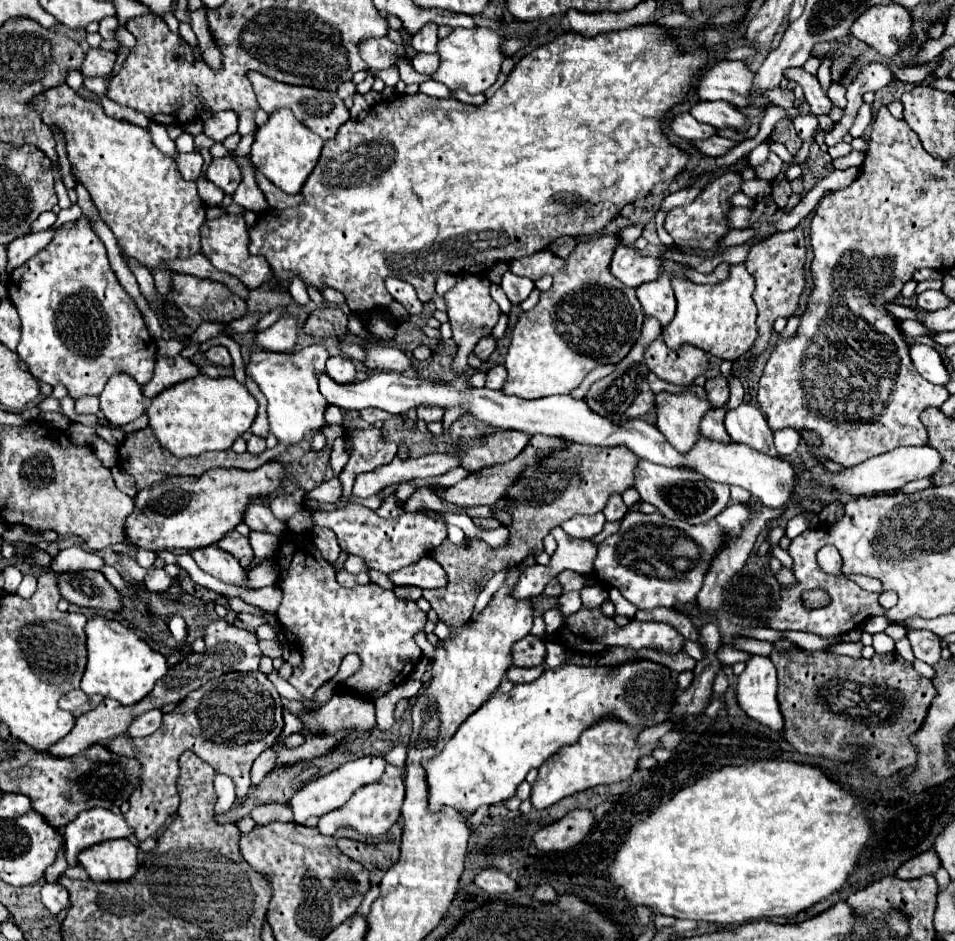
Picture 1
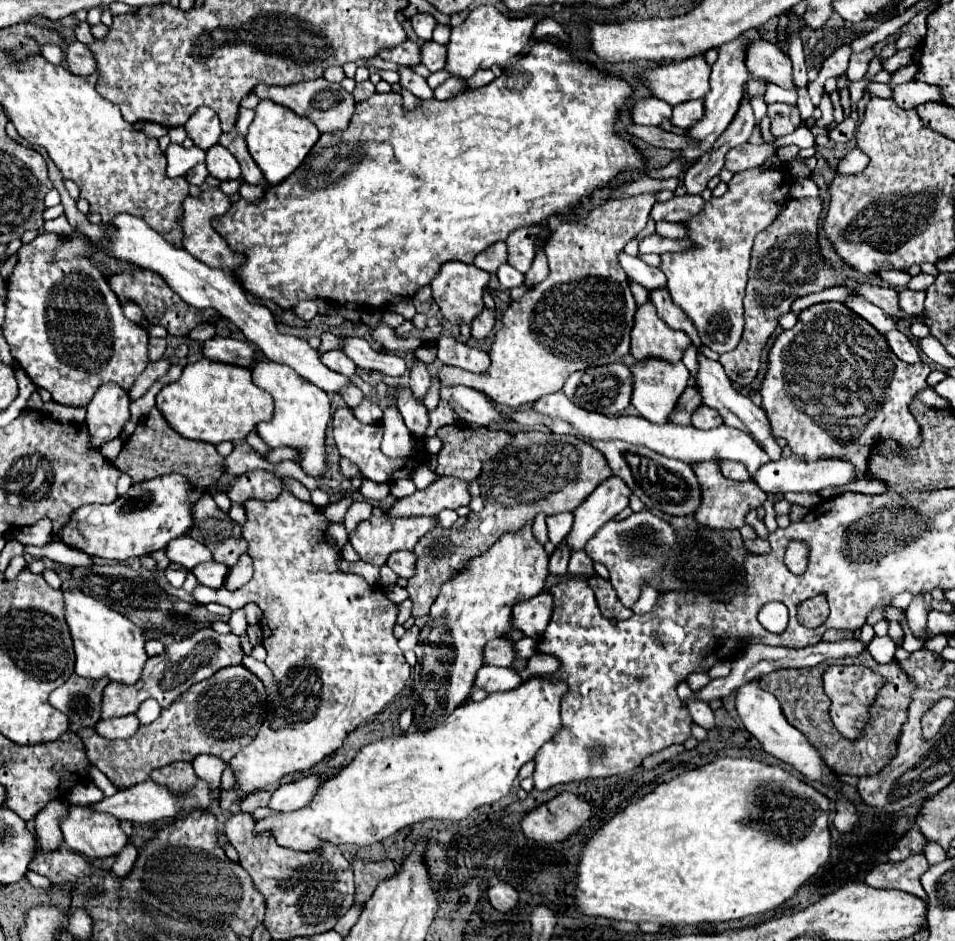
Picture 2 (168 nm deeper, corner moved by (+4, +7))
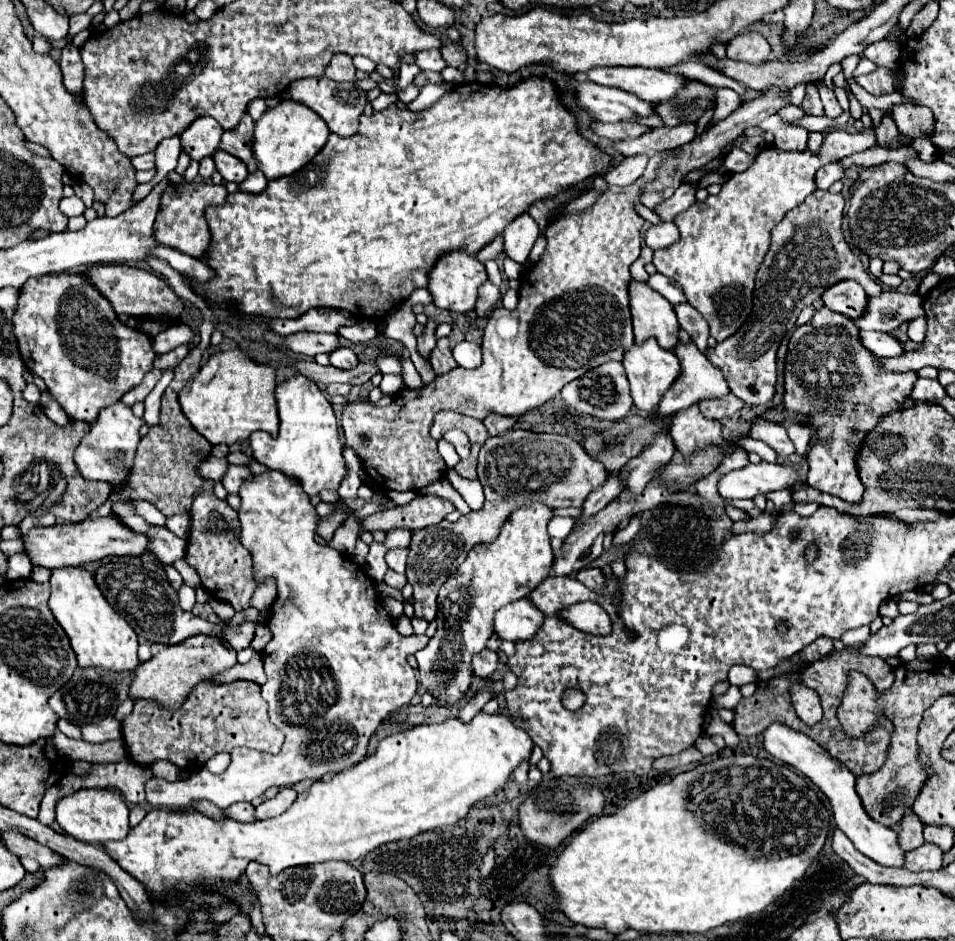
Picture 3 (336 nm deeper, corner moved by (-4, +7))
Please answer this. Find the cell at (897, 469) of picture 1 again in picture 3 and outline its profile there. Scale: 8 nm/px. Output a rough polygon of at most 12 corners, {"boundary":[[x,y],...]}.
{"boundary":[[761,461],[719,481],[727,499],[791,489],[799,471]]}

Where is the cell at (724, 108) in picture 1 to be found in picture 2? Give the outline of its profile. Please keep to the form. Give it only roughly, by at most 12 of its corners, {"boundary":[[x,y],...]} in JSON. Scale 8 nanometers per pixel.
{"boundary":[[703,101],[673,107],[671,125],[689,129],[703,117]]}

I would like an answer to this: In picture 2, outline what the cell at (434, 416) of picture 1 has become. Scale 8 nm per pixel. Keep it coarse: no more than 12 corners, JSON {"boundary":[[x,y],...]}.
{"boundary":[[423,361],[409,369],[409,387],[419,401],[425,397],[431,375]]}

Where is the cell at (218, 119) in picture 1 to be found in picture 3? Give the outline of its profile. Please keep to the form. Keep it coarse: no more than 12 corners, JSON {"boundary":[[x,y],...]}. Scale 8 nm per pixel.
{"boundary":[[213,117],[195,119],[181,147],[201,161],[217,151],[223,129]]}

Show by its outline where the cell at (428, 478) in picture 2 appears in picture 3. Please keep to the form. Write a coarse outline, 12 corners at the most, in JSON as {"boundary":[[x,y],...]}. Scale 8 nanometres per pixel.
{"boundary":[[447,477],[421,489],[423,495],[439,495],[451,501],[462,515],[471,512],[465,499]]}

